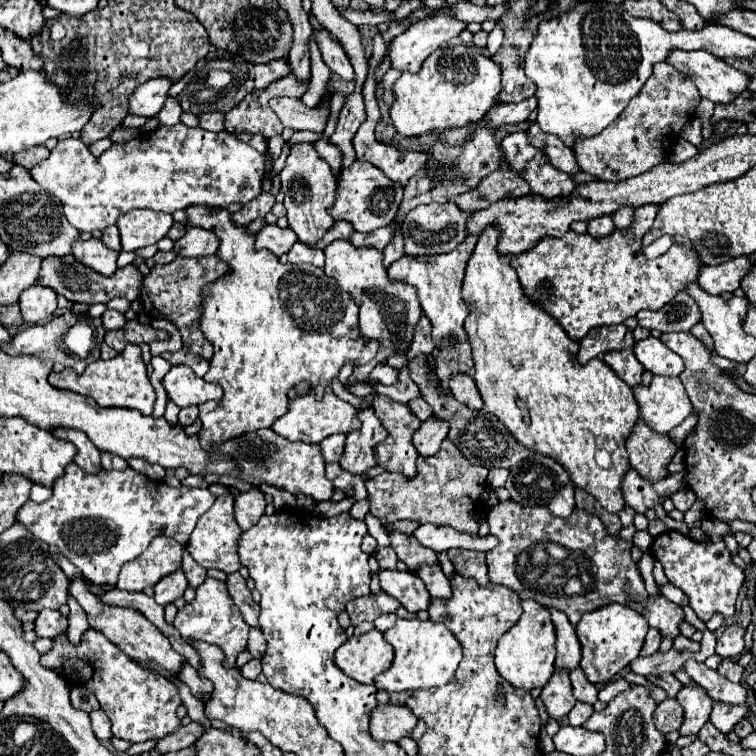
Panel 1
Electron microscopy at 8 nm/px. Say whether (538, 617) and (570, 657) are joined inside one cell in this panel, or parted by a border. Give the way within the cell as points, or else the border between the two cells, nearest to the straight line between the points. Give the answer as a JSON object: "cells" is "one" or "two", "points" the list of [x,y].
{"cells":"two","points":[[548,608],[552,623],[555,625],[556,632],[555,646],[557,649],[557,655],[555,660],[555,668]]}

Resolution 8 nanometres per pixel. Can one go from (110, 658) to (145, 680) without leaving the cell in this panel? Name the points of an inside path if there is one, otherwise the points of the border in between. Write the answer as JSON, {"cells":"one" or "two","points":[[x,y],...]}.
{"cells":"one","points":[[125,673]]}

